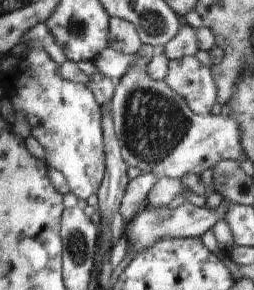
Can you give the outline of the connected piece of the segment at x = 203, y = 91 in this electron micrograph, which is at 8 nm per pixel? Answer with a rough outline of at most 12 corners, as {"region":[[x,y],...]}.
{"region":[[195,56],[169,61],[164,82],[195,115],[218,96],[210,68]]}

